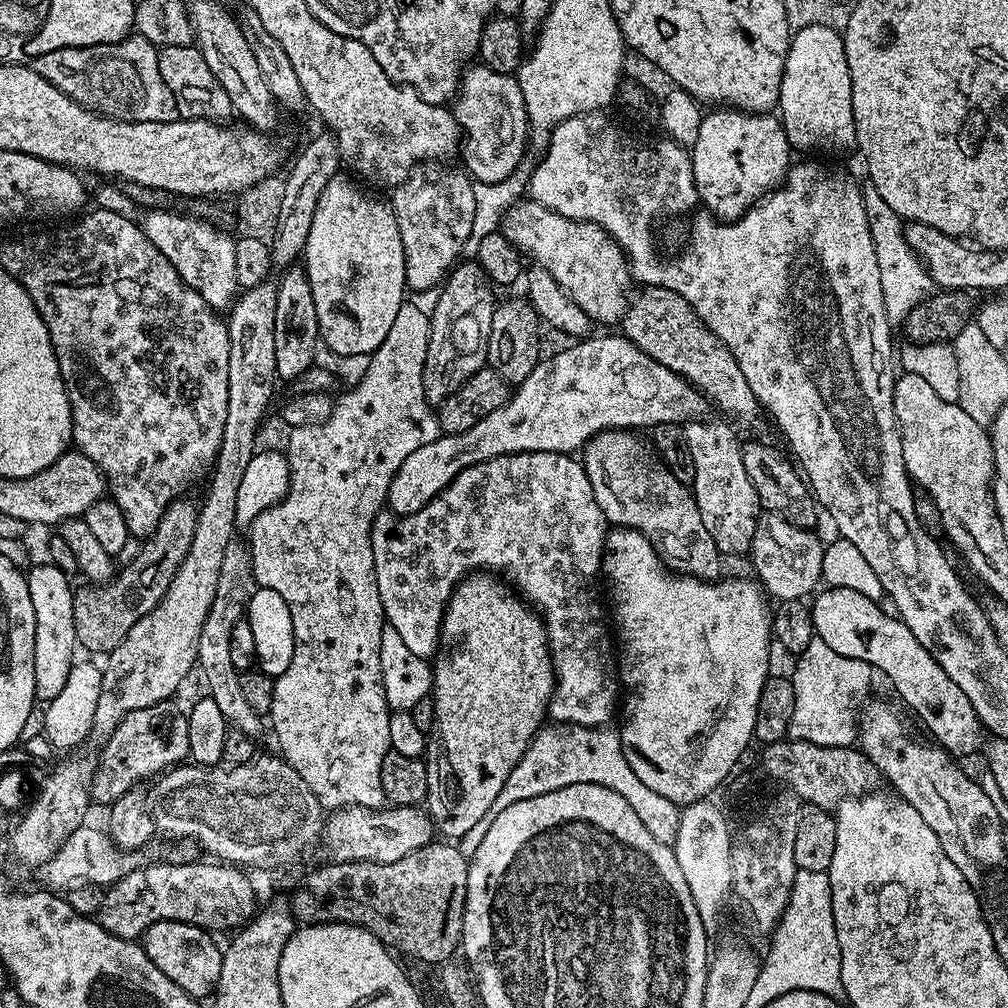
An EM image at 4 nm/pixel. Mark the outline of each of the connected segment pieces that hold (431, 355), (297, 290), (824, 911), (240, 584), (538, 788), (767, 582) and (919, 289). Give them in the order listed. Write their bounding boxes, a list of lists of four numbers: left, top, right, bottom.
[[422,262,498,406],[274,266,321,382],[766,870,842,992],[196,542,258,729],[496,724,681,846],[750,514,825,601],[862,182,934,314]]

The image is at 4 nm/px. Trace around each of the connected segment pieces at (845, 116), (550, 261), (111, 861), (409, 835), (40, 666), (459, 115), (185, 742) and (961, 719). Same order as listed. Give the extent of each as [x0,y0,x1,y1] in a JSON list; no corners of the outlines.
[[777,24,856,152],[502,198,634,325],[43,822,145,890],[322,806,434,864],[28,563,78,702],[450,62,529,182],[91,701,189,806],[810,586,982,758]]

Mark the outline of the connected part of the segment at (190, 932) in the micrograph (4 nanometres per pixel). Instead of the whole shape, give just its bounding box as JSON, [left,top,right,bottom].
[142,920,224,998]

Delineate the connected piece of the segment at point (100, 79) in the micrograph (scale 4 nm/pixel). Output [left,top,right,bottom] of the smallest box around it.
[30,34,177,122]

